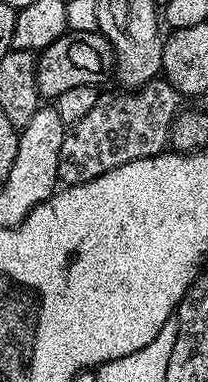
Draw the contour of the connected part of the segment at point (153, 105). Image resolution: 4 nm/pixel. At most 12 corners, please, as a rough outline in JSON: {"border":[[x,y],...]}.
{"border":[[163,78],[101,91],[65,127],[61,185],[169,147],[182,97]]}

